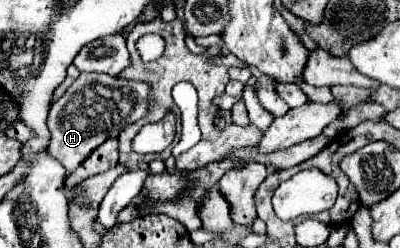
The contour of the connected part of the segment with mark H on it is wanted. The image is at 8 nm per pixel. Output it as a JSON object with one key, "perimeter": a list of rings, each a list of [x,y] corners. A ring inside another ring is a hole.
{"perimeter":[[[80,73],[80,77],[66,89],[66,93],[54,101],[48,113],[48,129],[50,129],[50,145],[46,153],[50,153],[54,159],[58,159],[68,173],[72,173],[98,145],[102,145],[110,137],[118,137],[122,127],[142,119],[150,111],[150,85],[146,81],[134,81],[134,79],[120,79],[120,77],[108,77],[106,73]]]}

